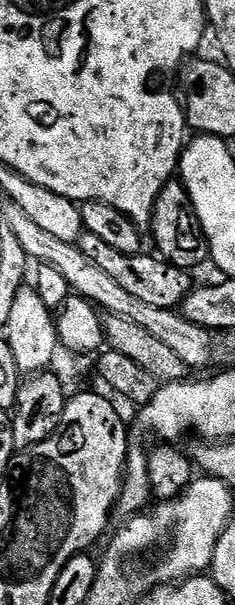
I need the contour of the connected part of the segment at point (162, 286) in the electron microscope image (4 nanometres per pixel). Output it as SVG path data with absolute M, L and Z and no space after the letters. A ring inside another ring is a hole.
M86 230L77 245L81 253L85 253L85 257L89 257L89 261L94 261L106 275L113 277L117 285L123 286L132 297L138 297L140 301L145 301L149 305L157 305L157 309L182 308L187 294L193 289L192 272L168 263L158 254L123 255L121 249L113 249L108 243L101 241L101 237L96 237L94 233Z

